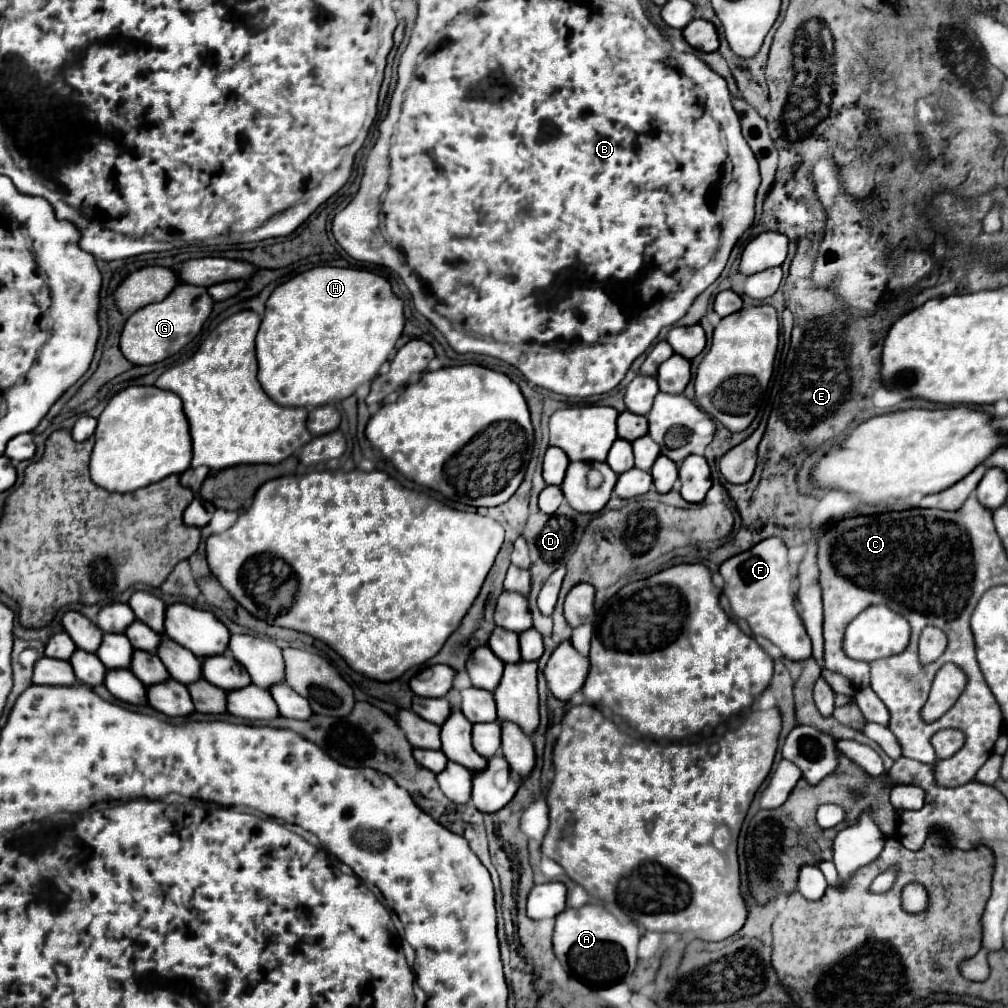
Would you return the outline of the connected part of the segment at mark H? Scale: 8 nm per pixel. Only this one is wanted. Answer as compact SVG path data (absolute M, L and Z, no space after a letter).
M316 266L280 284L266 302L266 312L256 336L258 380L264 392L282 406L316 408L332 400L348 398L360 384L370 382L382 362L388 360L404 328L402 300L394 296L390 282L368 270Z

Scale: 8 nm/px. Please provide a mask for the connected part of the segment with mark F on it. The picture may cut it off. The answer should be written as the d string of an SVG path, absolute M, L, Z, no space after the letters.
M766 538L750 550L728 558L720 566L720 574L724 576L724 594L728 594L734 614L750 624L752 634L768 638L785 652L785 658L799 661L799 652L808 652L808 658L812 656L812 642L796 612L796 596L792 594L794 574L788 568L786 552L788 548L780 538Z

